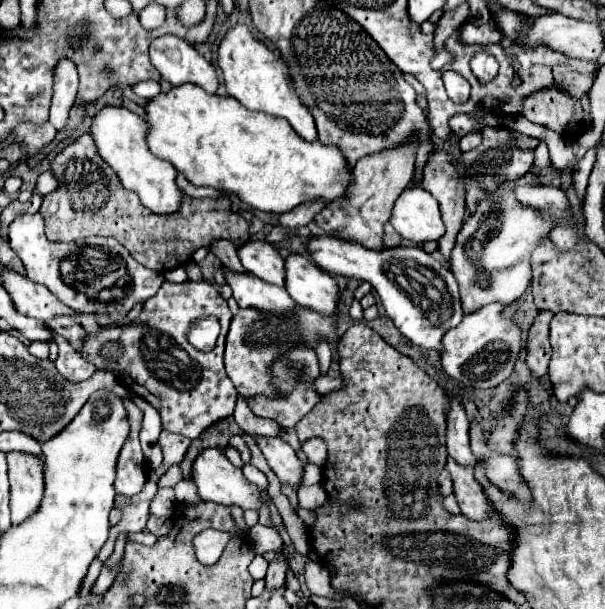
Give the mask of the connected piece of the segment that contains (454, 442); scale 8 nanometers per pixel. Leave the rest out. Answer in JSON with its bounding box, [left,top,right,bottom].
[446,400,476,468]

